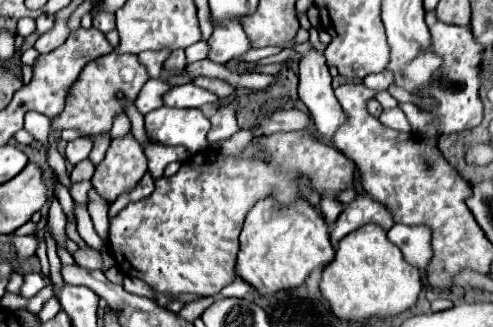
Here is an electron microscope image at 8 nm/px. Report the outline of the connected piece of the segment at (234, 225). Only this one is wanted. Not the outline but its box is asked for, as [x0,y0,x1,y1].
[108,132,356,308]

